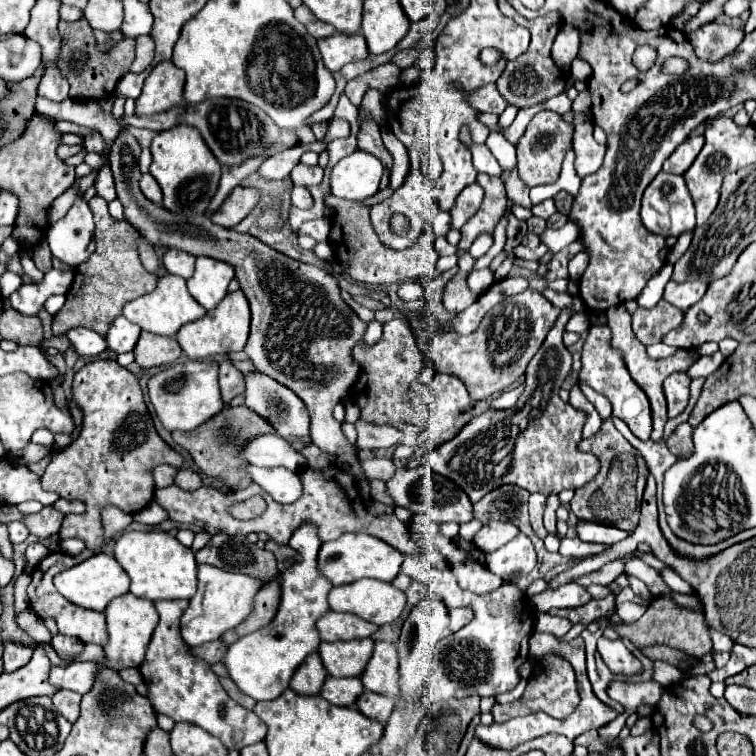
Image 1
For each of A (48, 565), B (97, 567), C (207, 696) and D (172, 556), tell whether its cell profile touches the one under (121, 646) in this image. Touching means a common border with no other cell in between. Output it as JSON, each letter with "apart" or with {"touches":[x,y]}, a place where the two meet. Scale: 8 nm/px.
{"A":{"touches":[106,628]},"B":{"touches":[113,598]},"C":{"touches":[152,633]},"D":{"touches":[139,597]}}

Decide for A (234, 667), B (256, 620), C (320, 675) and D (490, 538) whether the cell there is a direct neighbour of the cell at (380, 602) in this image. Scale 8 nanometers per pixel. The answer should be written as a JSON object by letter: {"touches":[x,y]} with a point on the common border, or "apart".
{"A":{"touches":[327,598]},"B":"apart","C":"apart","D":"apart"}

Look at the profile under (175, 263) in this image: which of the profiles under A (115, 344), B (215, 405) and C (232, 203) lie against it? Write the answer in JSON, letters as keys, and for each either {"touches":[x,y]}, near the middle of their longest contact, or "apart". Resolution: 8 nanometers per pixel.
{"A":"apart","B":"apart","C":"apart"}

